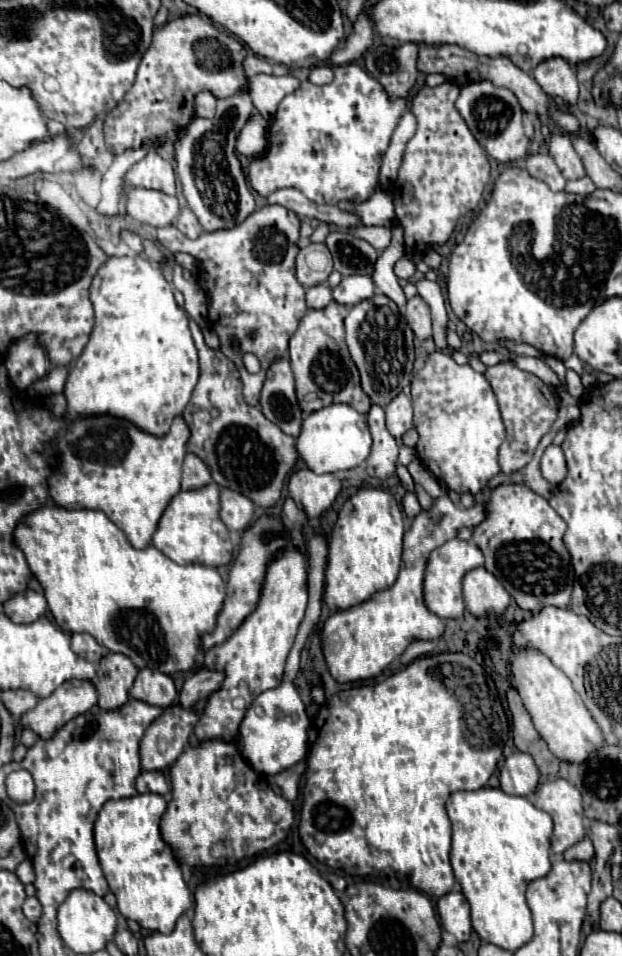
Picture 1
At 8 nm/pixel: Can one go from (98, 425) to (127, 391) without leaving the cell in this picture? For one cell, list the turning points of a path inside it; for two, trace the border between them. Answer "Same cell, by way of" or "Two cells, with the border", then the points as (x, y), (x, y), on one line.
Two cells, with the border (68, 420), (73, 420), (80, 416), (111, 414), (112, 416), (119, 416), (129, 420), (145, 432)

